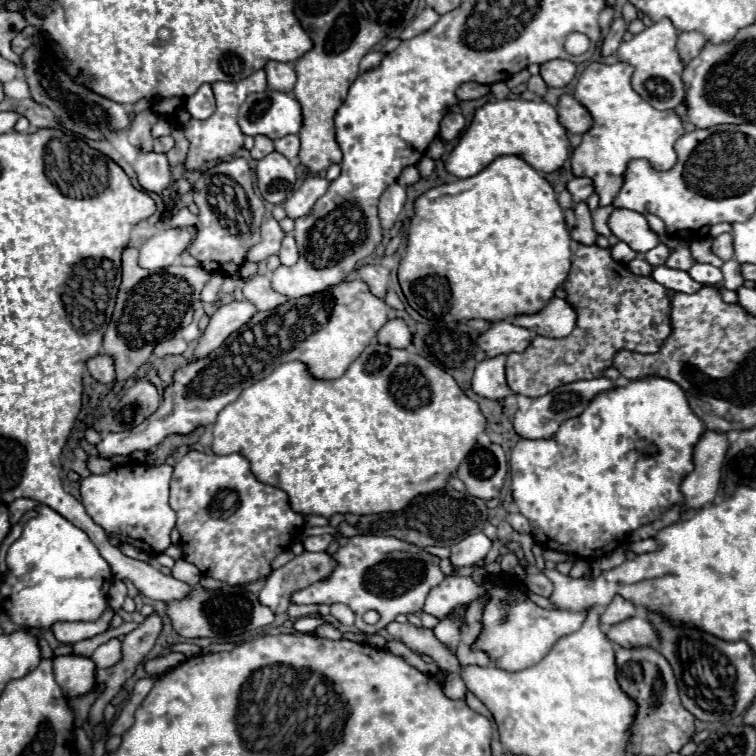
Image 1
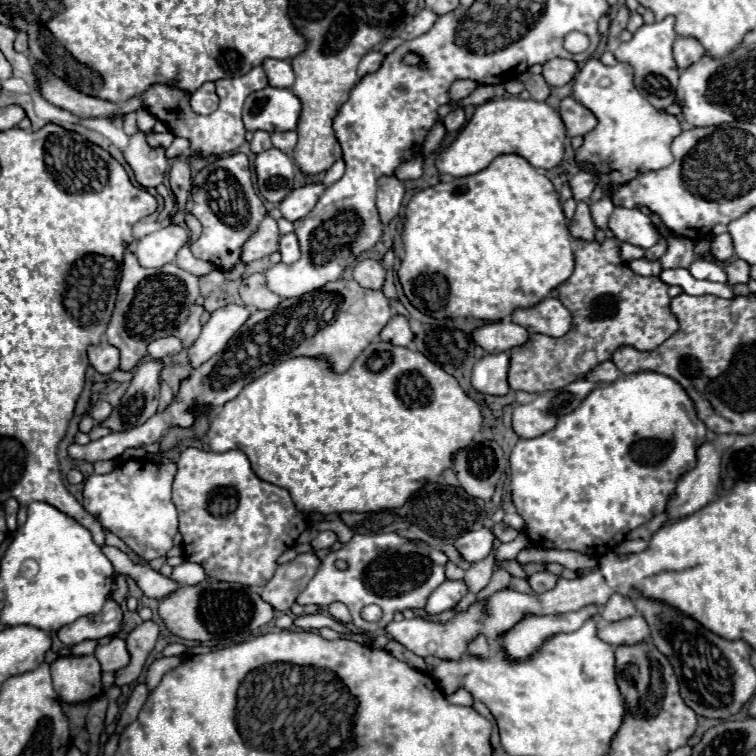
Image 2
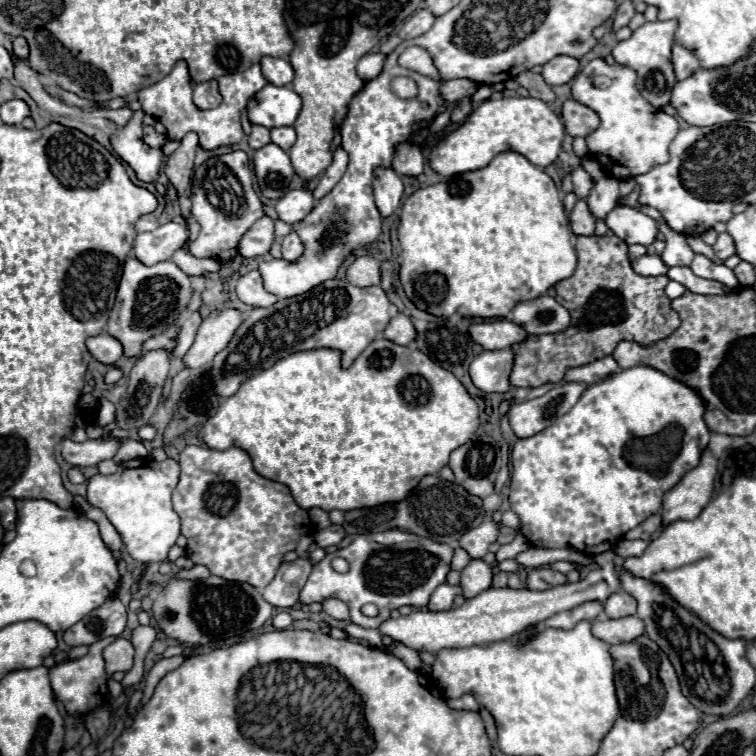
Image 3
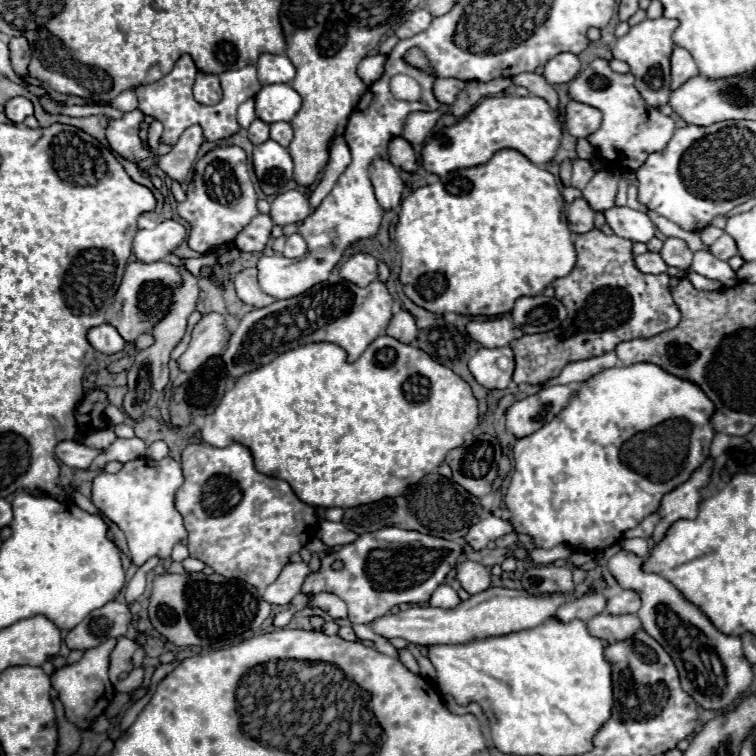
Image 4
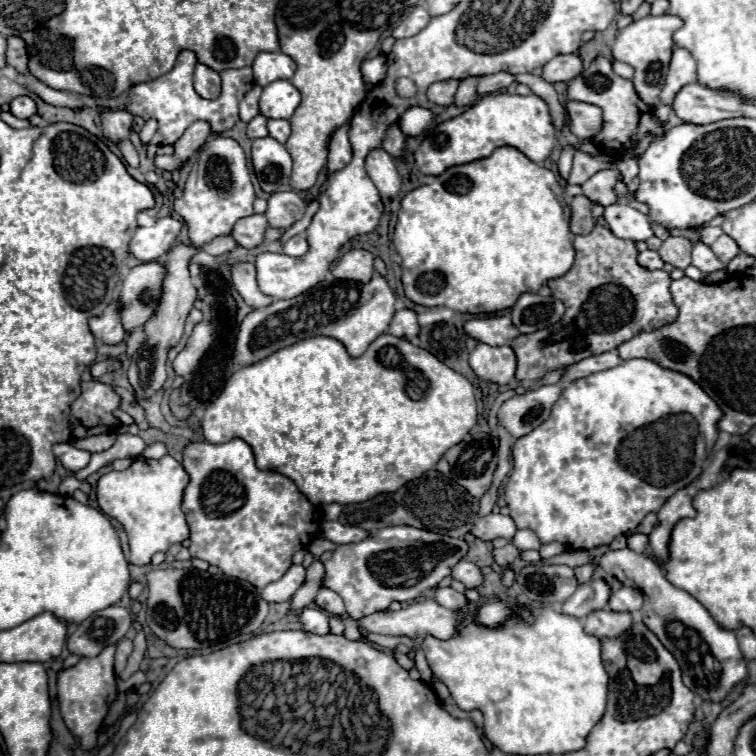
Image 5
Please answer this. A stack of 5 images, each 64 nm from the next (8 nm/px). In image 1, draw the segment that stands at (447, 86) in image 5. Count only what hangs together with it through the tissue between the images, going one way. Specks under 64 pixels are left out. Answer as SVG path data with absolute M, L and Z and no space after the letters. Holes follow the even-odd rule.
M466 82L456 90L458 100L478 100L490 94L490 86L488 84L476 84L476 82Z

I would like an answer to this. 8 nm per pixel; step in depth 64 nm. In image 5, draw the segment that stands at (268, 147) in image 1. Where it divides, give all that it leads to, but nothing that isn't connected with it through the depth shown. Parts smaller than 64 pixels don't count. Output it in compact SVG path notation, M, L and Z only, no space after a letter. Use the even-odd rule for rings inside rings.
M256 116L248 122L248 138L256 140L256 138L266 138L268 136L268 128L266 128L266 118L264 116Z

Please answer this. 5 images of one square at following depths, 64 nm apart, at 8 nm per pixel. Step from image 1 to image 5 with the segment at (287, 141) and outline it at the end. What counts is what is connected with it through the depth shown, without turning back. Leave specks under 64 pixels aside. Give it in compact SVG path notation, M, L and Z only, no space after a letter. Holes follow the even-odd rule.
M270 120L268 132L274 140L278 140L280 144L286 144L286 140L290 138L290 122L288 120Z

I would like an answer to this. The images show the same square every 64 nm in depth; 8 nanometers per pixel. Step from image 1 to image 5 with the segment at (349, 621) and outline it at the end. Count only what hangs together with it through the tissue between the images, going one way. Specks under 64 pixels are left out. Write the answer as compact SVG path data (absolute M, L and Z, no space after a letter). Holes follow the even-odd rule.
M320 588L318 596L316 596L316 606L322 608L324 612L332 614L332 616L344 616L346 614L342 598L336 592L328 590L328 588Z

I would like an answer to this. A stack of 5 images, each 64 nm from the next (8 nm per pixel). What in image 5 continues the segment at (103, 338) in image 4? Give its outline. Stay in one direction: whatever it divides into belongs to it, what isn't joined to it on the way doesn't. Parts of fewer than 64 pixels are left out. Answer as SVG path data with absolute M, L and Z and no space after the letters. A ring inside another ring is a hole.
M110 304L104 310L104 316L90 320L90 332L98 342L104 342L108 346L116 346L116 344L120 344L124 340L126 334L122 330L116 304Z

